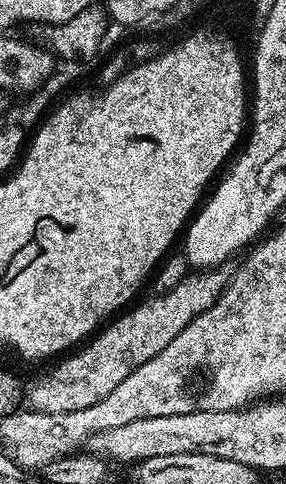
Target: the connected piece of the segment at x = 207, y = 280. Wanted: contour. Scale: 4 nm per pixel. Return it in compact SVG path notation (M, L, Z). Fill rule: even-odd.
M198 269L193 273L187 273L180 281L180 285L176 285L176 289L168 289L155 294L155 299L146 299L143 303L135 302L129 309L123 310L117 317L111 318L81 350L74 353L79 353L79 355L71 354L66 357L71 357L71 359L63 358L61 360L63 363L51 375L44 376L31 391L29 388L29 410L40 413L72 413L76 409L88 409L88 405L96 405L96 401L104 401L104 397L108 397L108 393L112 393L112 389L116 389L116 385L120 385L120 381L124 381L124 377L128 377L128 373L140 369L140 365L144 365L144 361L152 361L152 357L156 357L156 353L160 353L160 349L166 348L175 337L180 337L180 333L184 333L187 325L196 321L196 317L200 317L200 313L212 309L212 305L222 296L222 291L228 282L227 272L224 272L225 270L222 269Z

